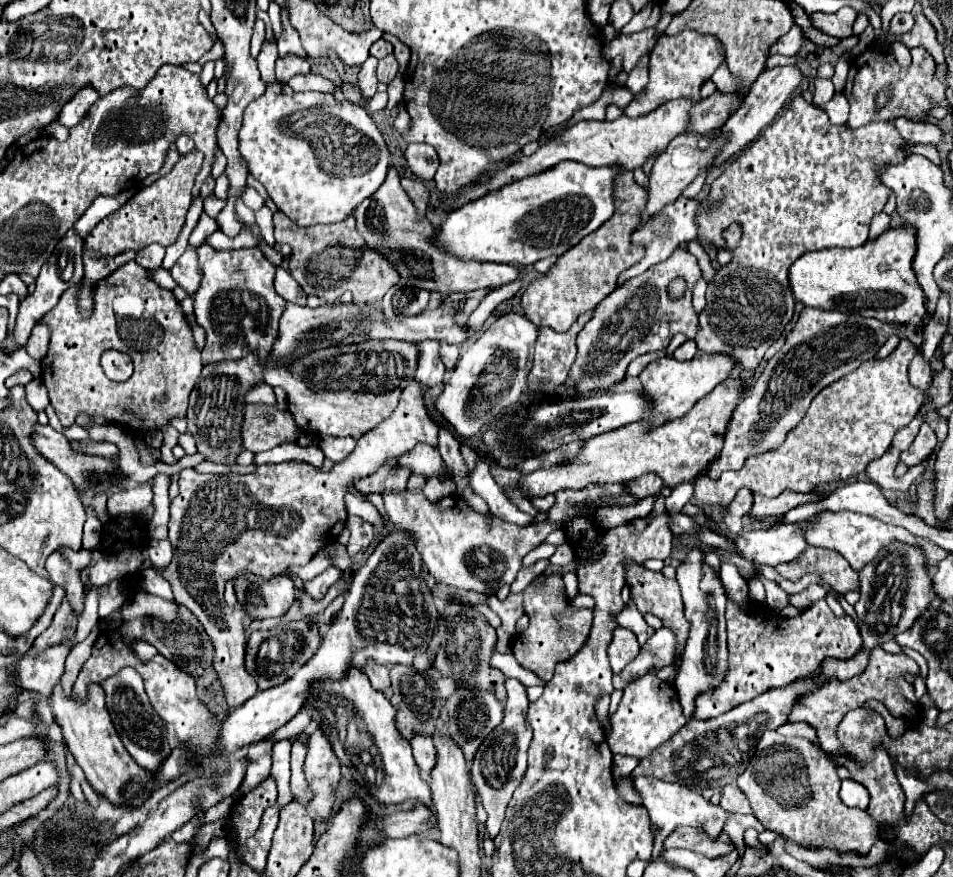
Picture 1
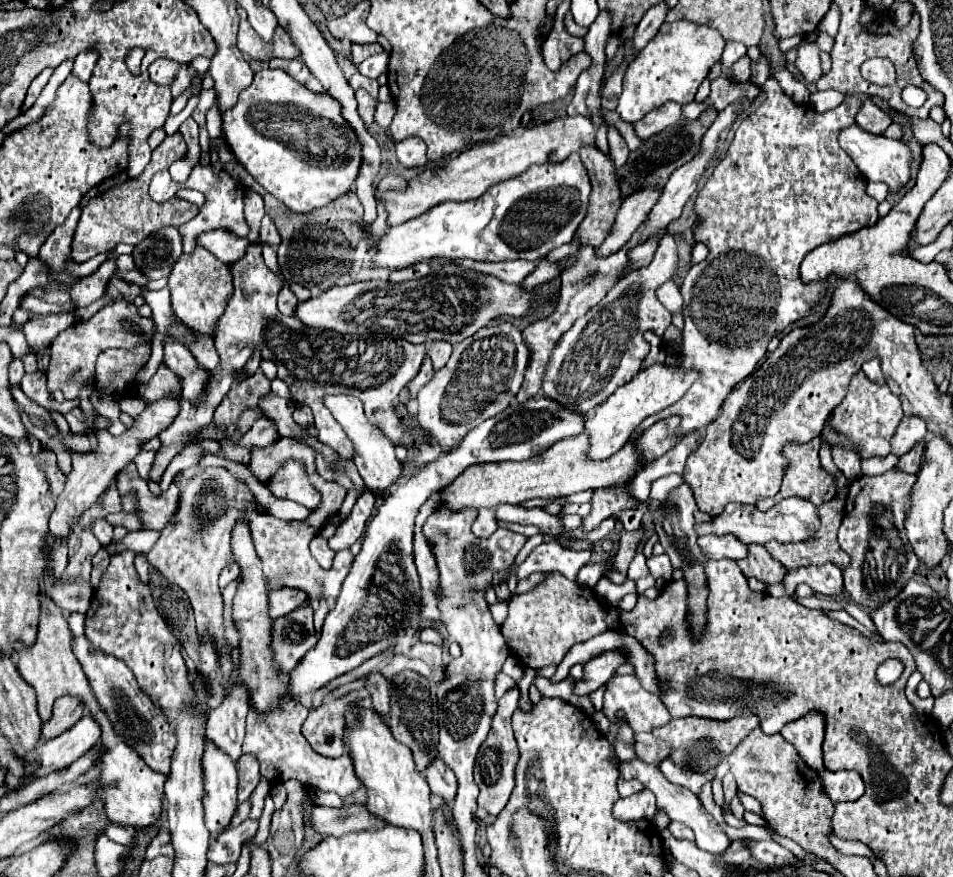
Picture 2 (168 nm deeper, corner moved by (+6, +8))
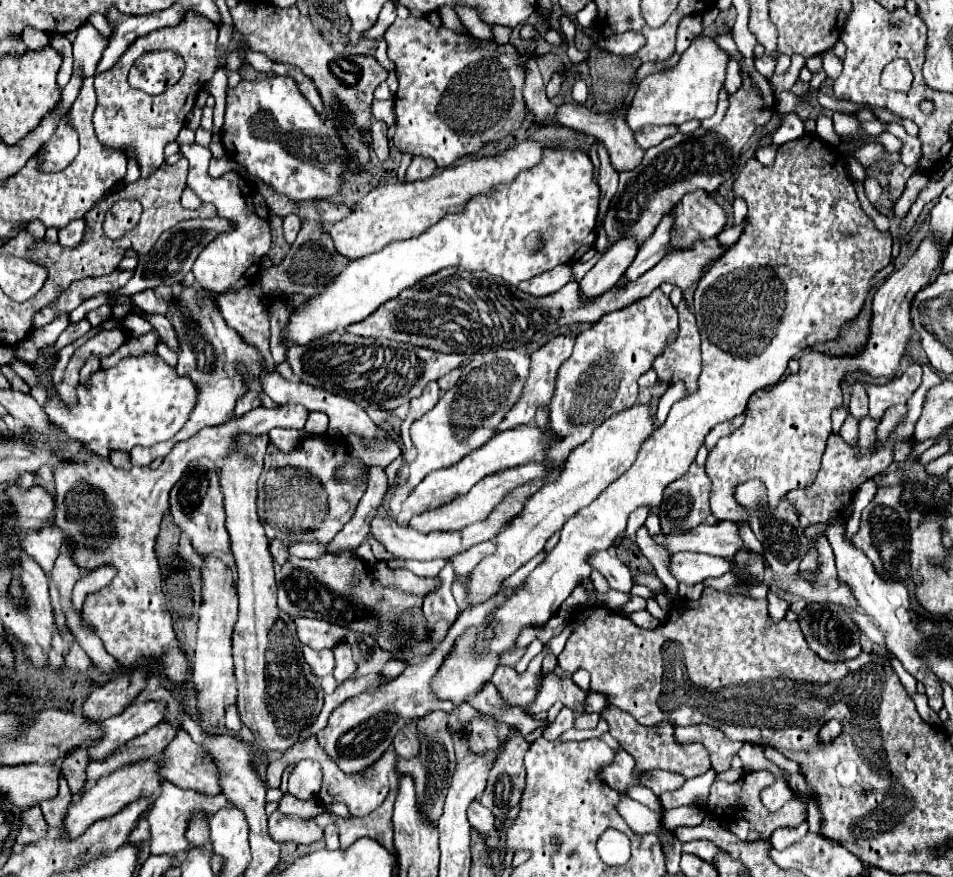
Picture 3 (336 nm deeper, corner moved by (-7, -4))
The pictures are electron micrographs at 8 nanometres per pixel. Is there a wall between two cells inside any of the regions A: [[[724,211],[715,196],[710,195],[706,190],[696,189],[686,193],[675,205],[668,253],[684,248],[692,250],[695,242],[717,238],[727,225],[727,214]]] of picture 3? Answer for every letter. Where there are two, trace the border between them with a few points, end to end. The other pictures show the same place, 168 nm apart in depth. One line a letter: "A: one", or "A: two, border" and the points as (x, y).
A: one

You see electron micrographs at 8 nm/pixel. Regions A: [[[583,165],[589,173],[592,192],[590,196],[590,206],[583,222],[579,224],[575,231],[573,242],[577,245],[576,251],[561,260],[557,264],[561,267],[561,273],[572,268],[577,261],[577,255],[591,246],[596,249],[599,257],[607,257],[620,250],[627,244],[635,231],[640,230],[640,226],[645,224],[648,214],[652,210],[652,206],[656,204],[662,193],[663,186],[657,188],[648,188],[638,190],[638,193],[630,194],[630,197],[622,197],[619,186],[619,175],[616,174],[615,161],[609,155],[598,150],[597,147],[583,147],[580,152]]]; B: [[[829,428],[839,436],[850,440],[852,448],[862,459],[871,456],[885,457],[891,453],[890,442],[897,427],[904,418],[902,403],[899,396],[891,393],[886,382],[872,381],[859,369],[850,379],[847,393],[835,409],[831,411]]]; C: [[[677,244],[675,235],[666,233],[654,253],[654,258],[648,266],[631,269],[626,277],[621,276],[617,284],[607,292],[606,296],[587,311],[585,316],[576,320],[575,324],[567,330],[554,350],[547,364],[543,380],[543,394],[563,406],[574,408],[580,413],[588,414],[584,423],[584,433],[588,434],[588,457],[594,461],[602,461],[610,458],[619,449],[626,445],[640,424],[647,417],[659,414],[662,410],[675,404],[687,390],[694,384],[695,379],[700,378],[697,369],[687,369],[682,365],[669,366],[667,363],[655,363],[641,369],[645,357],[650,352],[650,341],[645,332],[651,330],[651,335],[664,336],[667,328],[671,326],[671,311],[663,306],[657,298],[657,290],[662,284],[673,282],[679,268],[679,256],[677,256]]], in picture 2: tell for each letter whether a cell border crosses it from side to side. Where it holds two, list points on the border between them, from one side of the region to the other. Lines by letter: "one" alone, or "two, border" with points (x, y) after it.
A: two, border (624, 197), (608, 233), (596, 249)
B: one
C: two, border (640, 368), (630, 380), (615, 389), (587, 413)

